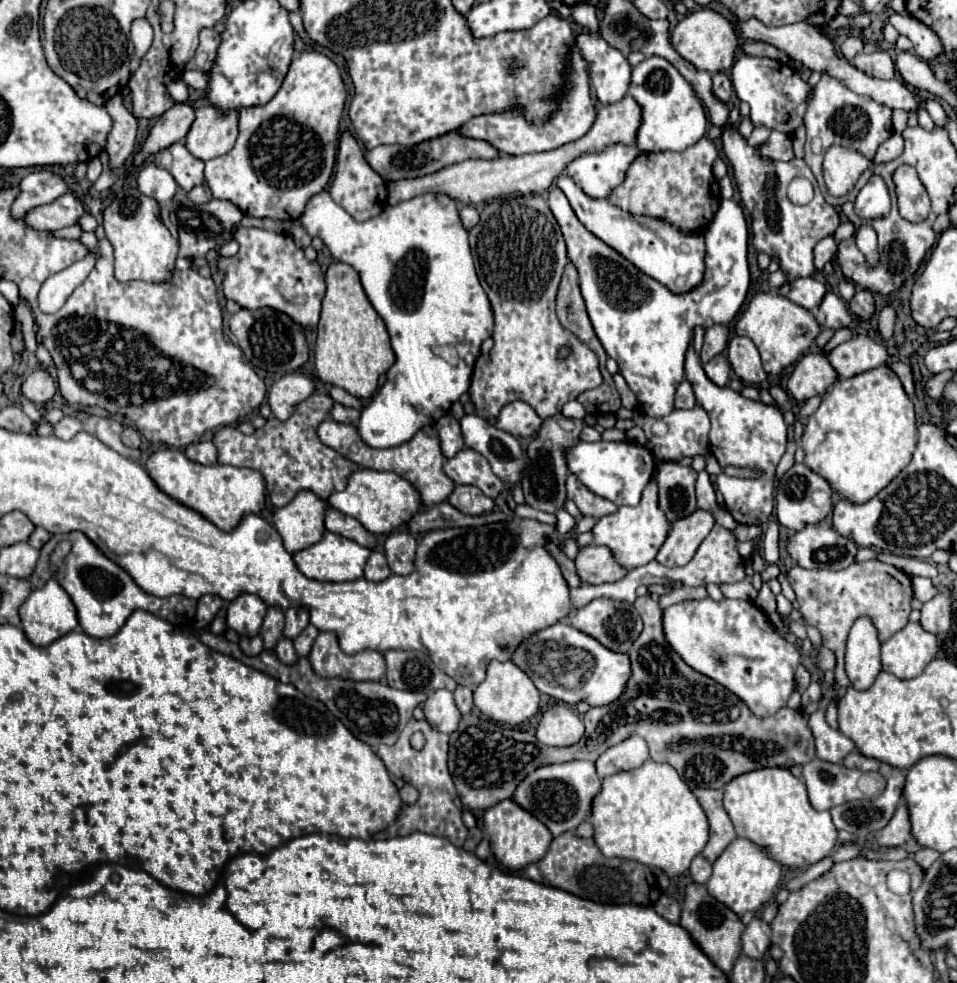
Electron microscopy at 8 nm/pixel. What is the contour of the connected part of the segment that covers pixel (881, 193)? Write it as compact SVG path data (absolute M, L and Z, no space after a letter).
M872 175L856 197L856 213L864 219L884 217L890 211L890 197L882 177Z

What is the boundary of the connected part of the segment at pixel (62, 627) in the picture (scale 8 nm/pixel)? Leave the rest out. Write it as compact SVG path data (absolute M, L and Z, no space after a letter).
M56 573L42 589L36 589L36 591L30 593L30 597L20 607L20 619L22 619L22 629L24 629L24 633L28 637L28 641L32 641L32 645L40 645L40 647L50 645L58 637L70 633L70 631L74 631L78 627L76 607L70 601L68 593L60 587L60 583L56 579Z

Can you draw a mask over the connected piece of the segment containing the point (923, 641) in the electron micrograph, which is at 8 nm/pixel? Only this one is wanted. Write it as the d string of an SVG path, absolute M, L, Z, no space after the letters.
M908 623L900 633L882 643L882 669L900 679L912 679L936 657L936 635L922 629L920 623Z

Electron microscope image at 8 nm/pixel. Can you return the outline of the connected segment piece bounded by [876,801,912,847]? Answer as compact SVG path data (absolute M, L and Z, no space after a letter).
M902 801L892 821L876 833L880 847L900 847L912 839L912 823L908 821L908 805Z

